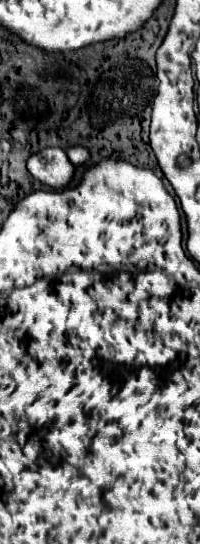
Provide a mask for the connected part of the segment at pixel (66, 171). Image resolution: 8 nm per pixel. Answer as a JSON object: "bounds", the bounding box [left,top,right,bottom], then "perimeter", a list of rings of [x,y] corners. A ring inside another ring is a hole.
{"bounds":[27,148,75,188],"perimeter":[[[43,148],[27,160],[27,170],[33,178],[51,188],[65,188],[73,178],[75,166],[61,148]]]}

